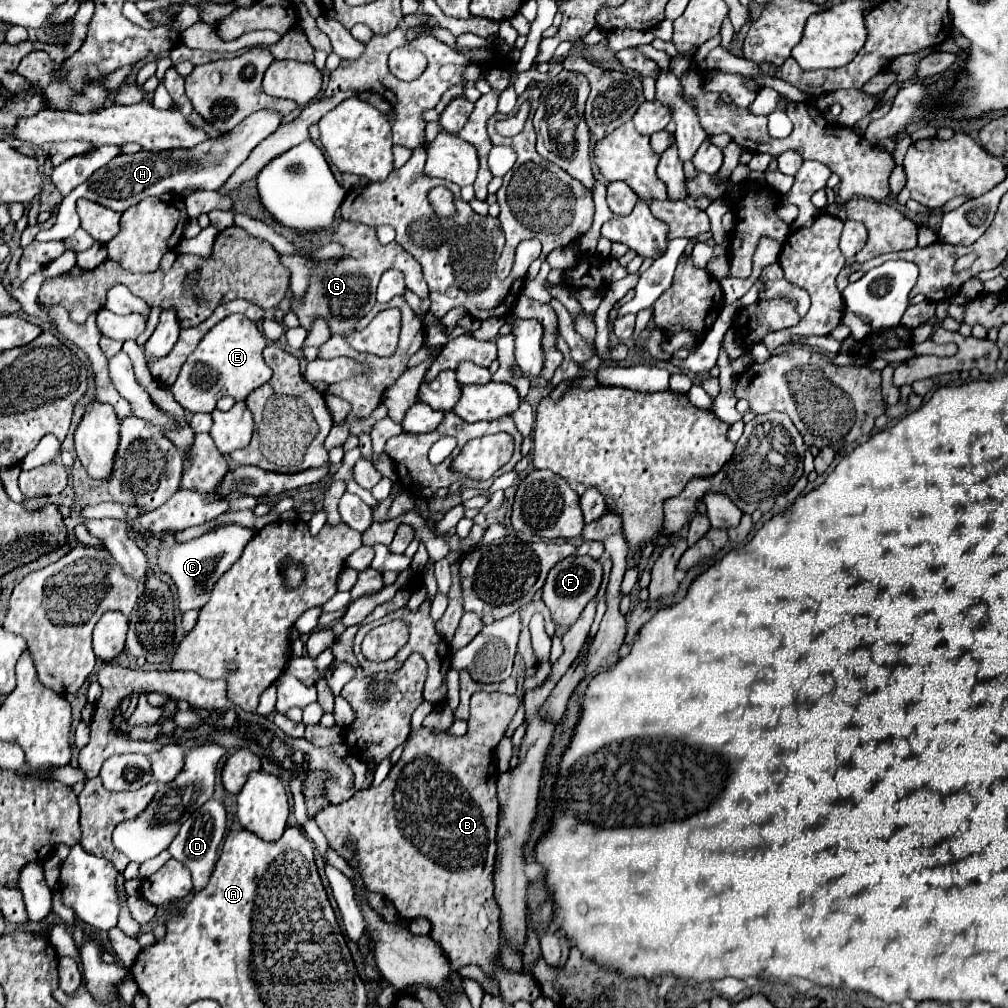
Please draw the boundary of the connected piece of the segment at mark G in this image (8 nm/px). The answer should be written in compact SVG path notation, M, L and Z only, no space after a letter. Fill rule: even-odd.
M340 221L340 225L334 231L334 241L344 245L344 255L336 263L326 263L320 269L316 269L316 273L310 279L310 287L308 287L308 293L306 293L302 305L292 301L292 309L296 311L300 325L306 331L312 331L312 325L316 319L324 319L328 323L332 335L342 333L346 337L346 341L350 343L356 333L356 329L354 329L356 321L360 317L364 317L376 303L374 295L376 295L378 281L380 281L382 273L388 269L398 269L404 273L408 289L414 293L420 293L422 299L428 295L428 287L422 277L420 263L396 243L382 245L378 241L376 229L362 225L362 223L354 223L354 221L352 223Z

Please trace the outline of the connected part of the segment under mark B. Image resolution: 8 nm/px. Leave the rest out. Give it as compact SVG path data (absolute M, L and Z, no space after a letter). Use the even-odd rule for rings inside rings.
M478 691L472 695L470 699L470 719L468 719L468 731L466 735L458 737L458 735L452 735L448 731L432 731L432 729L426 729L424 725L416 731L412 729L406 743L404 743L404 751L402 751L402 757L396 765L392 765L388 777L378 785L378 787L372 787L372 789L366 789L366 791L358 791L352 799L344 801L344 803L338 803L338 805L328 805L324 807L320 813L316 813L314 821L316 825L320 827L320 831L324 833L324 837L328 839L328 843L336 849L338 855L342 855L346 859L346 849L344 849L344 841L346 839L352 839L356 841L356 863L360 865L362 869L362 875L364 875L364 883L366 883L366 889L372 891L372 893L380 893L384 897L388 897L398 915L406 921L410 919L418 919L418 917L424 917L432 923L432 931L430 931L430 937L444 949L444 953L448 955L450 959L450 967L452 971L456 971L458 967L464 967L464 965L480 965L484 973L488 973L492 979L498 981L500 985L500 999L514 1005L516 1001L534 1001L538 995L540 995L540 985L536 985L536 981L526 975L526 973L512 973L508 969L500 969L500 961L498 961L498 917L500 917L500 909L498 909L498 903L494 901L494 883L492 883L492 875L494 875L494 861L496 861L496 827L498 827L498 799L496 799L496 779L498 779L498 769L496 769L496 759L494 759L494 751L502 739L502 735L506 733L512 717L516 715L518 711L518 705L520 705L520 699L516 695L506 695L506 693L486 693L486 691Z

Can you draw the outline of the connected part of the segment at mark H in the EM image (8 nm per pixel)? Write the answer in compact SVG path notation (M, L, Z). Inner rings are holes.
M274 109L256 111L246 117L240 125L236 125L226 135L216 139L208 139L192 149L168 149L168 151L138 151L132 155L118 155L108 165L98 169L88 181L78 185L76 189L63 198L57 213L55 225L49 230L40 230L35 240L46 242L64 240L70 237L80 227L80 219L75 214L75 202L84 197L96 201L108 209L116 209L116 213L124 213L132 205L138 205L144 197L156 197L162 193L182 193L184 189L220 189L222 183L244 163L250 151L268 135L272 135L282 123L282 115Z

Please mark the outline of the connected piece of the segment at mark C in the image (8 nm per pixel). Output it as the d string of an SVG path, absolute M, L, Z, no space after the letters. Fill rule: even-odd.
M220 525L204 533L202 537L186 541L186 543L176 543L172 535L166 535L162 539L162 551L158 555L158 565L160 565L160 571L168 573L172 581L176 583L178 599L180 599L178 607L182 613L188 609L204 607L214 583L240 559L246 543L250 543L254 535L256 535L254 529L246 529L240 525Z

